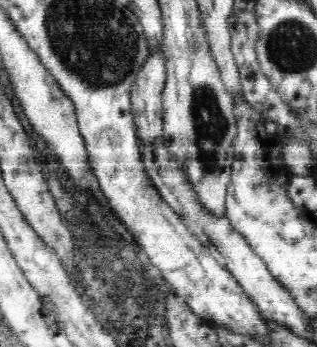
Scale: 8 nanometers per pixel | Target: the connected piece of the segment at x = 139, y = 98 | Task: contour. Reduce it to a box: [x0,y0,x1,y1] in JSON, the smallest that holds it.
[131,50,165,162]

